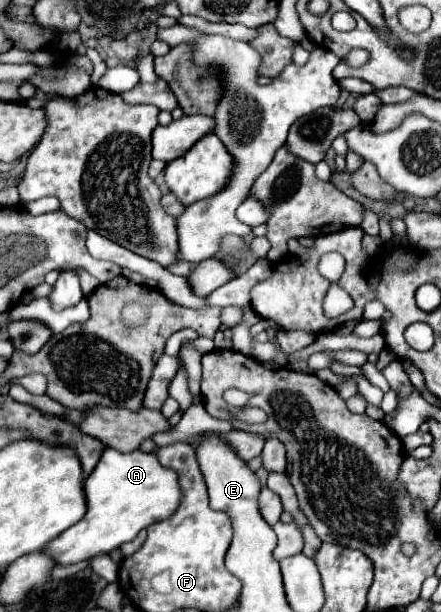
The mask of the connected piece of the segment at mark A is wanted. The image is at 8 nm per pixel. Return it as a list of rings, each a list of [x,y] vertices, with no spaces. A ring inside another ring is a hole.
[[[111,448],[103,450],[93,474],[85,478],[83,494],[87,498],[87,514],[43,548],[57,566],[71,566],[119,548],[133,540],[139,530],[171,516],[181,500],[177,474],[163,468],[155,454],[141,450],[123,454]]]

